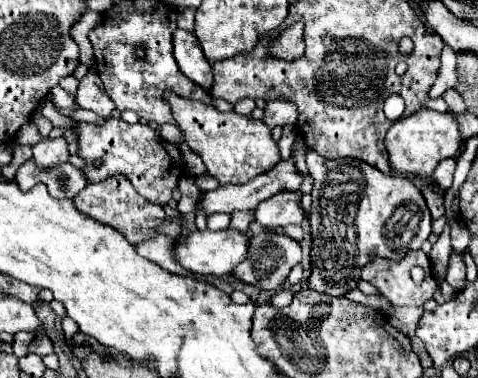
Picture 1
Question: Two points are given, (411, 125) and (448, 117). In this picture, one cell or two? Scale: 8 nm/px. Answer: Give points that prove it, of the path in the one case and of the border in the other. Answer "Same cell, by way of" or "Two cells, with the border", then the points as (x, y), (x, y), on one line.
Same cell, by way of (429, 127)

